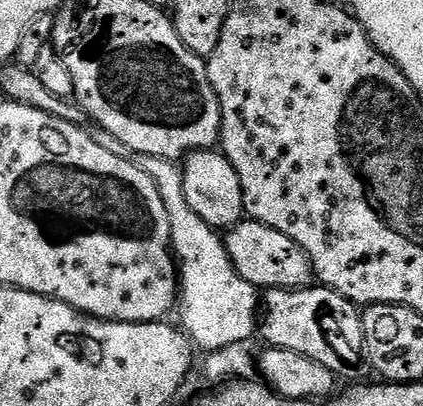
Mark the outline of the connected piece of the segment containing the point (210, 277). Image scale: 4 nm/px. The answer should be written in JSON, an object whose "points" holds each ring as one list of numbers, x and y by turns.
{"points":[[97,126,88,128,89,138,104,147,110,155,119,155,119,159,127,159,134,167,139,167,143,175,147,175,157,184,159,199,163,199,163,207,167,207,167,220,171,222,171,243,176,260,179,262,179,313,181,309,180,328,194,346,240,345,248,342,249,336,259,329,259,290,247,283,235,271,235,263,227,255,222,234,212,229,187,204,187,195,183,195,182,166,176,161,159,159,151,155,143,155,131,151,127,143,119,143,111,131]]}

